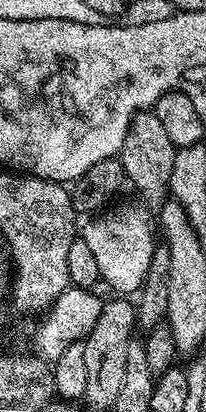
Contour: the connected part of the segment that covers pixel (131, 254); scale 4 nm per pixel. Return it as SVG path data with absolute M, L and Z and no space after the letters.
M113 204L99 215L93 216L93 221L82 229L82 240L88 244L90 252L95 256L101 282L105 286L108 284L116 295L132 295L139 290L146 279L151 257L158 246L157 238L152 238L152 225L148 222L145 206L137 204Z

